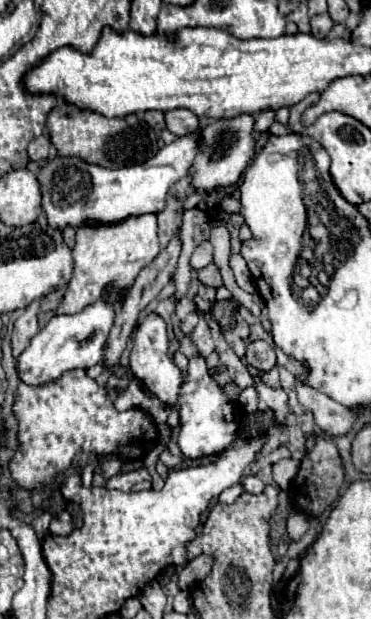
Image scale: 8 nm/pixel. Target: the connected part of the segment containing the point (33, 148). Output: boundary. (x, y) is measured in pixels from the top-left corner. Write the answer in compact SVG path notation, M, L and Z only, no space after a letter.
M42 133L42 135L36 137L34 141L30 141L30 145L28 145L28 155L30 155L32 161L42 161L42 159L48 159L50 149L52 149L50 137L48 137L48 133Z

